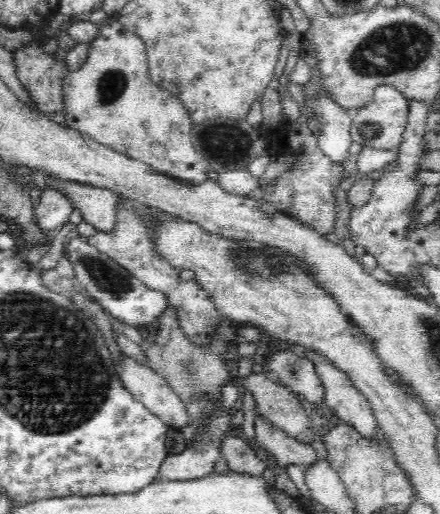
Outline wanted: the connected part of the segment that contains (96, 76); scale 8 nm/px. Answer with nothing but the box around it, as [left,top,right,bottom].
[63,17,211,185]

